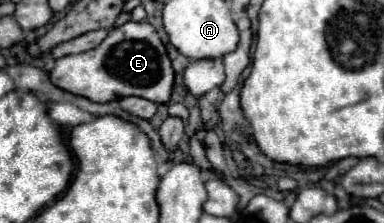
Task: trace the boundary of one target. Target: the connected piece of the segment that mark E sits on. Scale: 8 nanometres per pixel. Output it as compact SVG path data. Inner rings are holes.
M128 21L122 27L112 29L96 49L56 59L50 69L50 81L58 89L82 95L96 103L108 103L128 95L138 95L154 103L168 103L174 83L174 69L156 29L146 21Z

